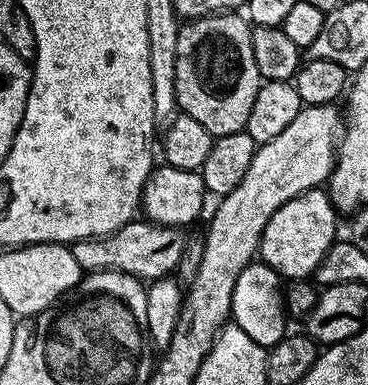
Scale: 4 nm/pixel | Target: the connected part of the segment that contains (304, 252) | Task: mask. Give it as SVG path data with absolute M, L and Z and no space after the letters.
M322 187L310 188L303 195L285 202L285 206L269 218L269 226L265 226L265 234L259 243L258 259L269 265L284 281L306 281L337 239L335 216L337 209L330 195Z

